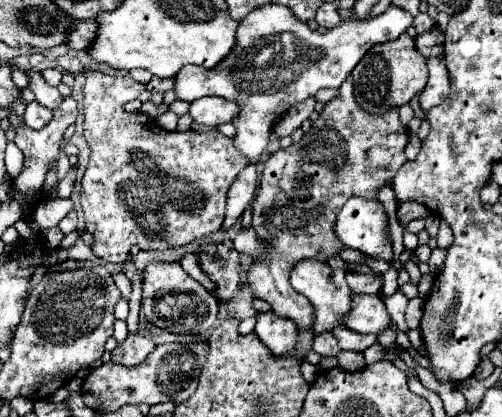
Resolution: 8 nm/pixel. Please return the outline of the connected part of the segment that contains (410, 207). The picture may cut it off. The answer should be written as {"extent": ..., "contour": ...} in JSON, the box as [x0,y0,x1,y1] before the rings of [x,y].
{"extent":[396,202,430,228],"contour":[[[406,202],[396,212],[396,220],[400,222],[402,228],[406,228],[408,222],[414,218],[428,218],[428,216],[430,216],[430,210],[424,204],[416,204],[416,202]]]}

